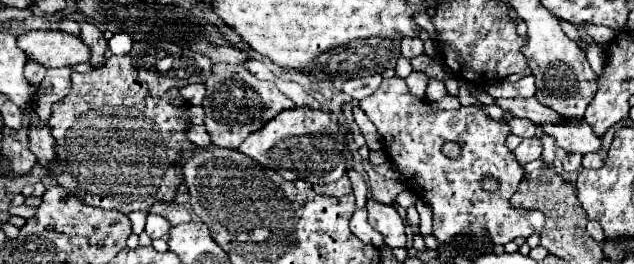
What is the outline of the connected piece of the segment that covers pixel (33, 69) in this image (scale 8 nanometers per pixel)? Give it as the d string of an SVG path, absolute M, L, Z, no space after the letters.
M32 59L32 61L28 61L24 75L26 75L26 79L28 79L34 87L38 87L40 81L44 79L44 75L46 75L46 67L44 67L42 63L36 63L36 61Z

